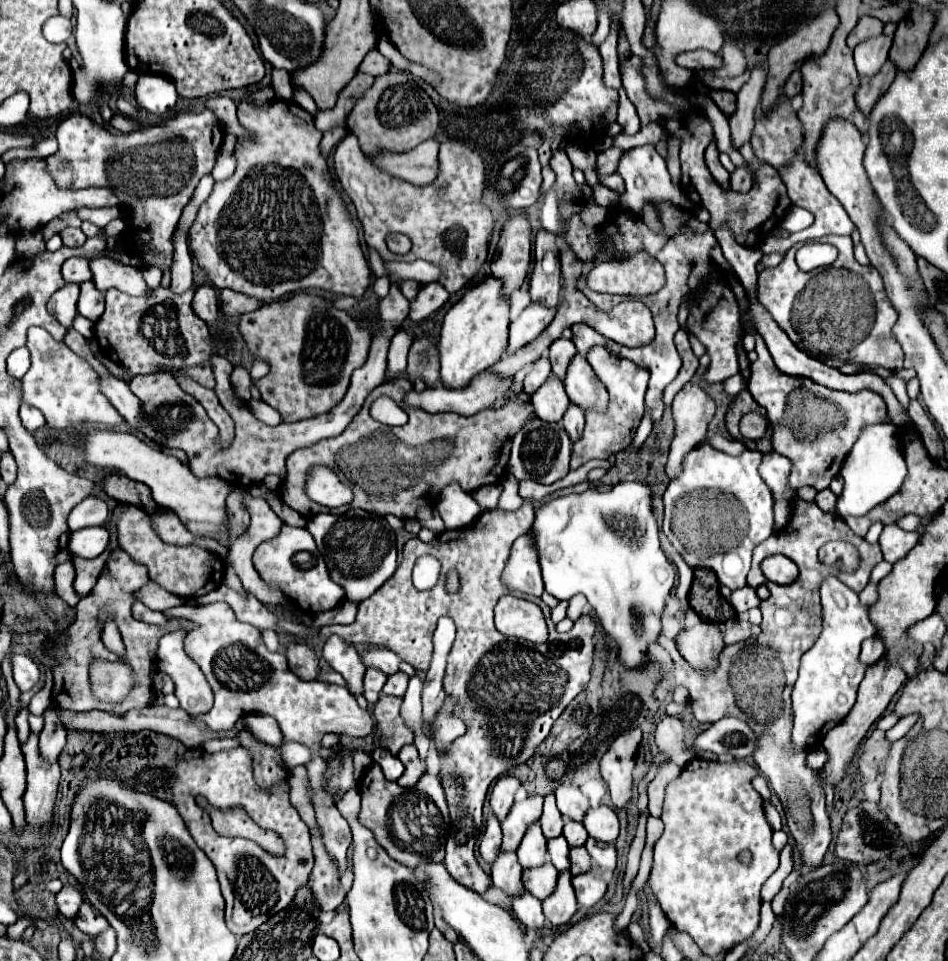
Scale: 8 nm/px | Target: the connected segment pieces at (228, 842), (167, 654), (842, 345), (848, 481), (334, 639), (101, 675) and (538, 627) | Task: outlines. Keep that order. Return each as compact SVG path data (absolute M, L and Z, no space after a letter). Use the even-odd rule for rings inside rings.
M234 748L226 752L208 754L204 750L190 750L192 758L184 758L174 768L172 778L172 804L178 808L190 836L206 852L218 870L222 896L226 898L226 924L236 936L244 936L262 926L270 916L286 910L298 888L308 884L314 854L310 844L310 832L306 822L298 816L298 810L290 802L290 786L286 780L264 790L254 782L254 760L246 748ZM204 798L212 808L230 810L244 808L246 814L264 830L276 832L284 844L286 854L272 856L256 842L246 838L224 838L210 822L208 810L198 802Z
M174 632L174 634L166 634L160 642L160 648L158 648L158 666L162 672L166 672L168 676L172 676L174 680L174 694L176 698L182 702L184 710L190 716L197 716L199 714L207 713L212 706L212 690L204 678L204 674L198 670L198 666L186 656L184 652L184 646L182 646L182 640L184 640L184 634L186 632Z
M826 234L820 238L820 242L838 248L838 258L834 264L826 268L816 268L812 272L798 270L794 260L796 250L802 248L802 242L798 242L786 252L786 258L778 266L760 272L758 302L770 312L774 322L788 334L788 338L798 348L832 368L854 362L870 368L882 366L892 372L900 370L904 362L904 352L892 334L892 328L898 320L898 310L892 306L892 302L888 302L878 270L856 262L850 236ZM870 292L876 310L872 330Z
M890 422L864 426L856 444L850 450L850 462L846 456L842 464L842 478L844 478L844 490L838 496L840 516L846 514L864 516L878 504L892 498L902 488L902 482L906 480L906 460L904 460L898 428Z
M332 634L324 642L322 656L336 672L340 672L344 676L352 694L362 692L362 678L364 678L366 668L362 668L360 656L352 644L348 644L340 636Z
M94 660L90 664L90 686L92 686L92 696L96 700L108 704L120 704L134 686L132 670L126 662ZM112 686L118 686L118 690L112 690Z
M510 594L502 596L496 604L496 630L504 636L524 638L536 644L548 640L548 626L542 610L534 602Z

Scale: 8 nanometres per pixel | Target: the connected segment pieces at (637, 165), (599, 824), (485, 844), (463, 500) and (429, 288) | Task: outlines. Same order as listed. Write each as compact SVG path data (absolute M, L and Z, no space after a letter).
M646 144L646 146L638 146L638 148L632 148L628 152L622 154L620 162L618 162L618 168L616 172L624 178L624 184L626 184L626 192L622 196L622 204L630 210L630 212L640 212L642 204L644 202L662 202L662 200L668 200L672 204L678 204L678 208L690 208L690 200L686 198L686 194L672 184L670 180L670 174L666 170L666 162L664 158L654 150L652 144Z
M598 806L598 808L590 808L584 816L584 826L588 830L588 834L592 838L598 838L600 842L608 842L614 844L618 838L618 816L614 812L614 808L610 806Z
M490 816L486 822L486 832L484 838L480 842L480 854L484 856L486 862L494 862L498 852L500 852L500 844L502 844L502 830L500 830L500 822L496 816Z
M456 482L448 484L440 492L440 500L436 504L436 510L440 512L440 518L444 520L448 530L466 528L480 514L478 502L468 492L460 490L460 486Z
M438 282L422 284L416 300L410 301L409 318L414 322L427 318L436 312L448 300L449 296L446 288Z

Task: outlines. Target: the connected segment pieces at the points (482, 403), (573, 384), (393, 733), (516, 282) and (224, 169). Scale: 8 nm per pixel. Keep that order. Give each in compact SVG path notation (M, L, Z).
M486 370L478 374L472 380L472 384L468 384L466 388L452 390L452 388L438 386L438 388L426 388L420 394L410 390L410 394L406 396L406 402L430 414L456 412L460 416L472 416L496 402L498 384L500 384L500 378L494 372Z
M576 354L570 360L570 366L568 366L568 372L564 378L564 386L566 386L566 394L568 394L570 402L578 404L584 410L588 410L588 408L604 410L608 404L606 388L598 382L588 360L580 354Z
M382 694L374 708L376 718L376 732L374 732L374 744L382 748L390 748L392 754L396 754L396 742L412 744L414 732L406 726L406 722L400 716L400 696L388 696Z
M522 216L506 220L498 248L492 260L492 276L504 282L504 294L510 296L522 286L530 266L530 224Z
M220 154L218 162L216 162L216 168L212 170L212 178L216 182L222 182L226 178L230 178L234 174L234 168L236 168L236 160L234 156L228 156L228 154Z

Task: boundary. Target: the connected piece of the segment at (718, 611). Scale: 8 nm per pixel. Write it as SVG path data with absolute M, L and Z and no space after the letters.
M694 568L694 582L690 588L690 606L710 622L724 622L734 616L728 602L720 596L720 584L716 574L708 568Z

